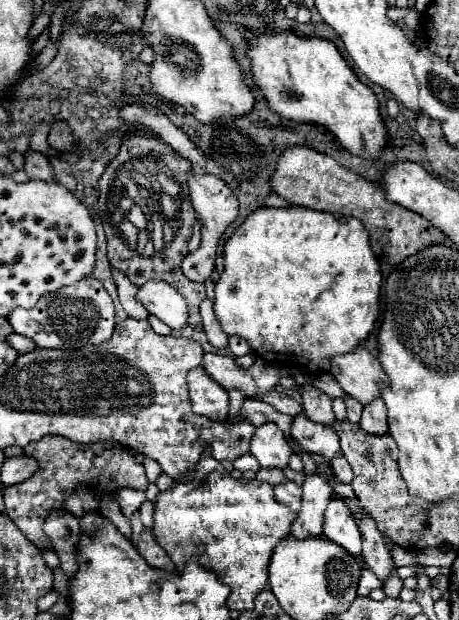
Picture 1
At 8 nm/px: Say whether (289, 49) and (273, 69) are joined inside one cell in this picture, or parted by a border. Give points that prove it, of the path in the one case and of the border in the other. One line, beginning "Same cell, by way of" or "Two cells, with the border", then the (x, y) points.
Same cell, by way of (278, 63)

